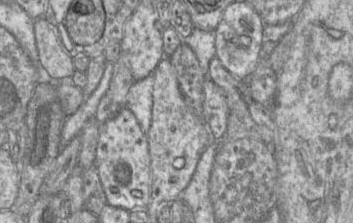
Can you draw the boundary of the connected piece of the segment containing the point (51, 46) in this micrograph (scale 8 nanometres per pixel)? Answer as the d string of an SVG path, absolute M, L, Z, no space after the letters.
M44 18L34 20L34 34L41 65L52 78L72 77L76 71L73 58L59 43L52 26Z

